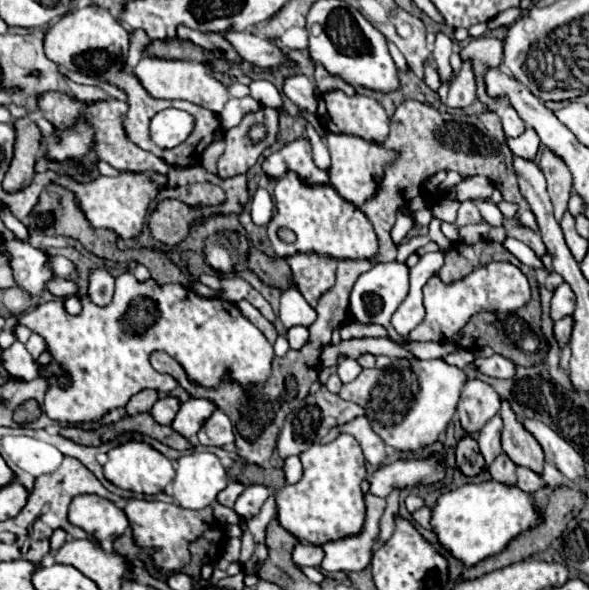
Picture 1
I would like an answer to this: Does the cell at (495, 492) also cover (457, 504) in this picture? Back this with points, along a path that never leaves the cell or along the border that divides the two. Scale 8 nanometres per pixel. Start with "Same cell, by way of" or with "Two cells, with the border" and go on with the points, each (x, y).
Same cell, by way of (477, 504)

